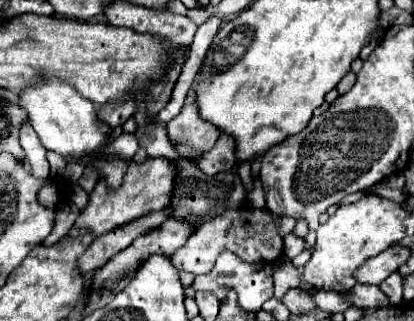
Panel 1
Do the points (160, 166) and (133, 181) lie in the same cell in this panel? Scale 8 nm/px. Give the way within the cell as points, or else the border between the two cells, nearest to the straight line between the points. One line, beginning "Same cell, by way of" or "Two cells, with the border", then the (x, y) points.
Same cell, by way of (146, 179)

